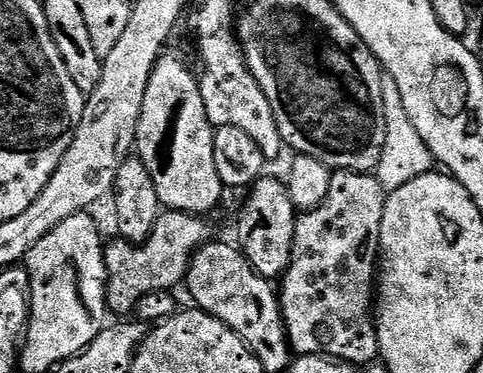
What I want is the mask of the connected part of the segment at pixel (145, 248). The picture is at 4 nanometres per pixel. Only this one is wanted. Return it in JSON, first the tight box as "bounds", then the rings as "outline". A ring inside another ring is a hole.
{"bounds":[106,211,211,314],"outline":[[[166,211],[141,244],[111,240],[106,245],[106,303],[109,312],[133,314],[144,295],[165,289],[177,290],[177,285],[179,288],[185,282],[194,252],[211,240],[210,225],[206,221],[209,220],[202,215]]]}

